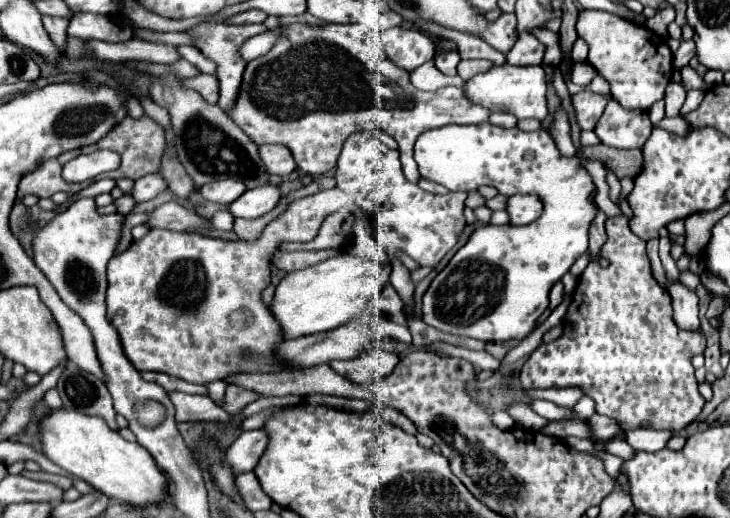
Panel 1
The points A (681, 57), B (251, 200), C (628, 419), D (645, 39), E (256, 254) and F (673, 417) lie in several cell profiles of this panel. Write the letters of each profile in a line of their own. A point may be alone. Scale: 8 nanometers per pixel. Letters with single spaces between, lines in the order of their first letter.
A
B
C F
D
E

